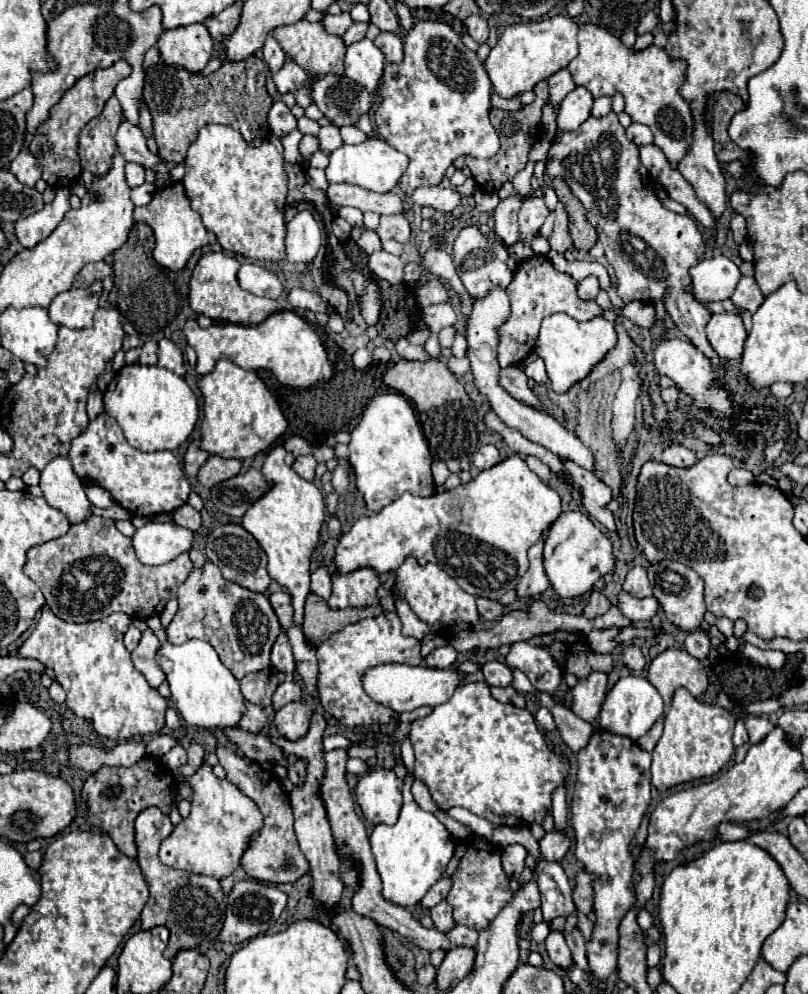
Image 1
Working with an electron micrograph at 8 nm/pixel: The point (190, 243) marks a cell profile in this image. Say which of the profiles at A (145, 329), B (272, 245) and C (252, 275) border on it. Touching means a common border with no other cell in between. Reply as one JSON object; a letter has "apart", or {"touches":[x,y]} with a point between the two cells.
{"A":{"touches":[154,242]},"B":{"touches":[198,213]},"C":"apart"}

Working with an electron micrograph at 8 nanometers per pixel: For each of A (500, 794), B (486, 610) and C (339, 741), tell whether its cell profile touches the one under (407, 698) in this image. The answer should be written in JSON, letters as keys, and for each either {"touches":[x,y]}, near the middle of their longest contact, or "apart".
{"A":{"touches":[451,696]},"B":"apart","C":"apart"}

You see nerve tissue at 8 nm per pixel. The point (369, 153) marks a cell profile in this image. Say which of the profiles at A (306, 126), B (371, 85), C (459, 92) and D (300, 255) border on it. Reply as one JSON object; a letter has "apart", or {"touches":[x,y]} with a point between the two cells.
{"A":"apart","B":"apart","C":{"touches":[396,150]},"D":"apart"}

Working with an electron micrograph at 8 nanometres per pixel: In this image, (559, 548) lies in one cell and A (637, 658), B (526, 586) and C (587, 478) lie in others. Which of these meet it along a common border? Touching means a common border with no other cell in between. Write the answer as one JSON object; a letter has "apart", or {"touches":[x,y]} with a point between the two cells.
{"A":"apart","B":{"touches":[543,564]},"C":{"touches":[589,515]}}

